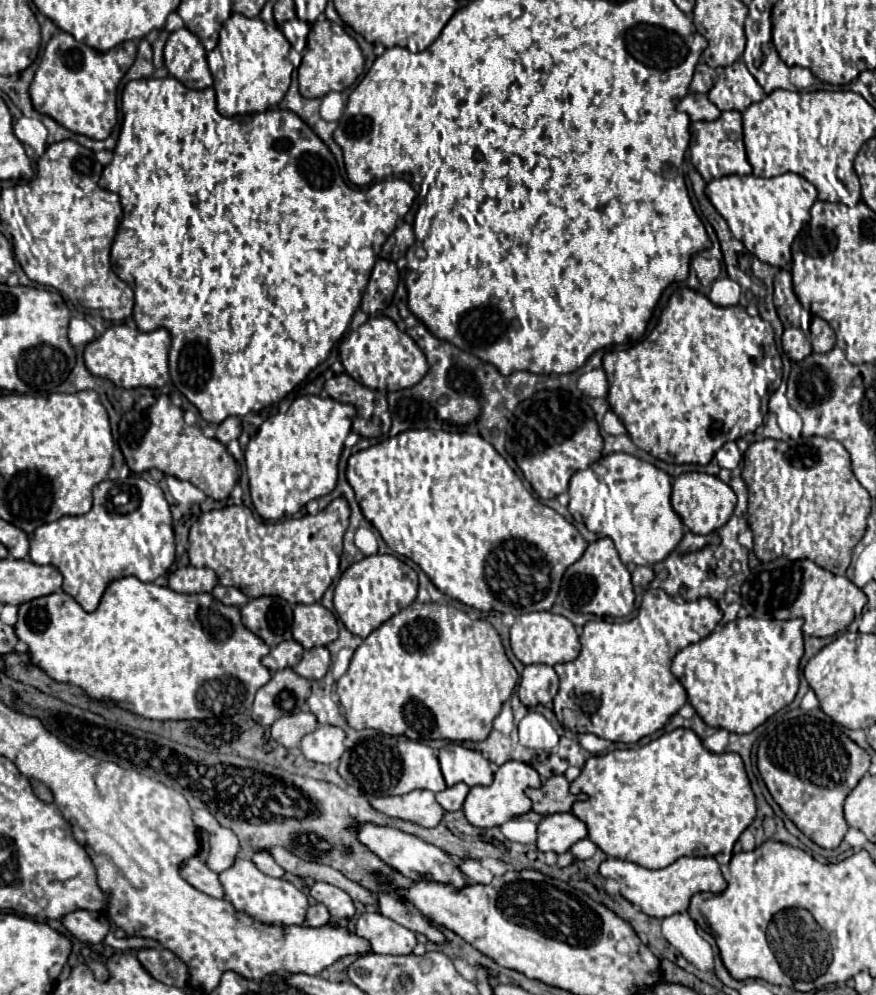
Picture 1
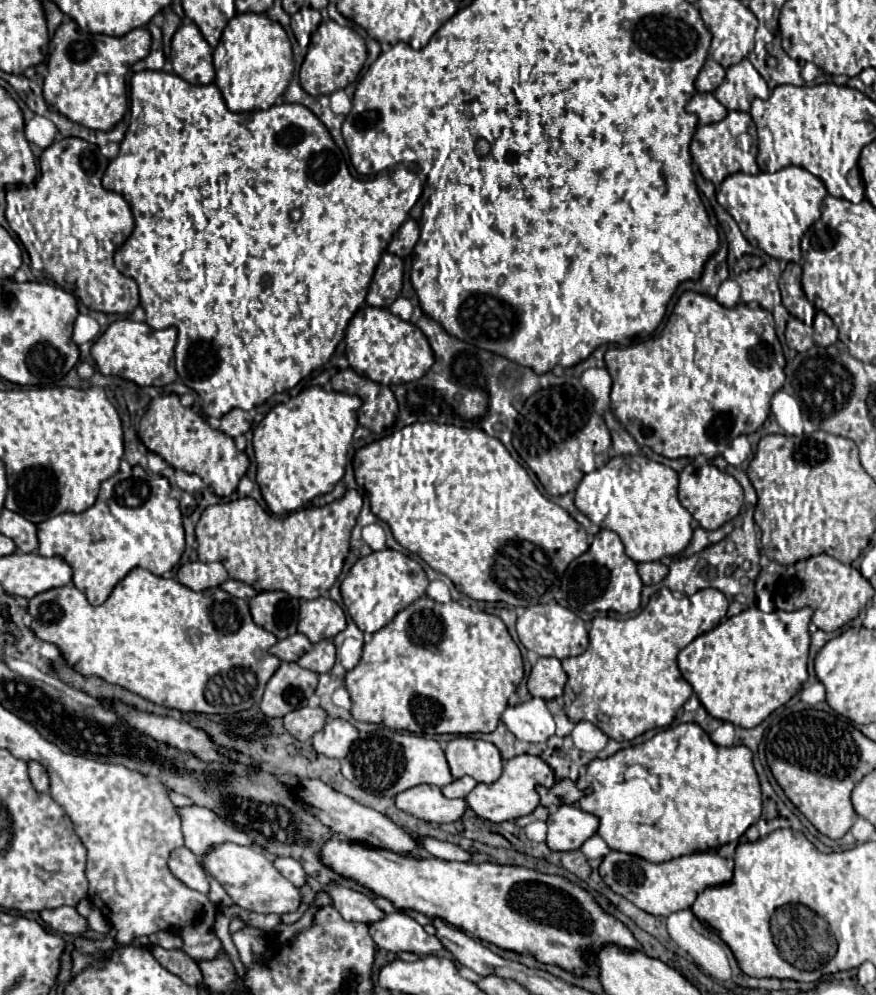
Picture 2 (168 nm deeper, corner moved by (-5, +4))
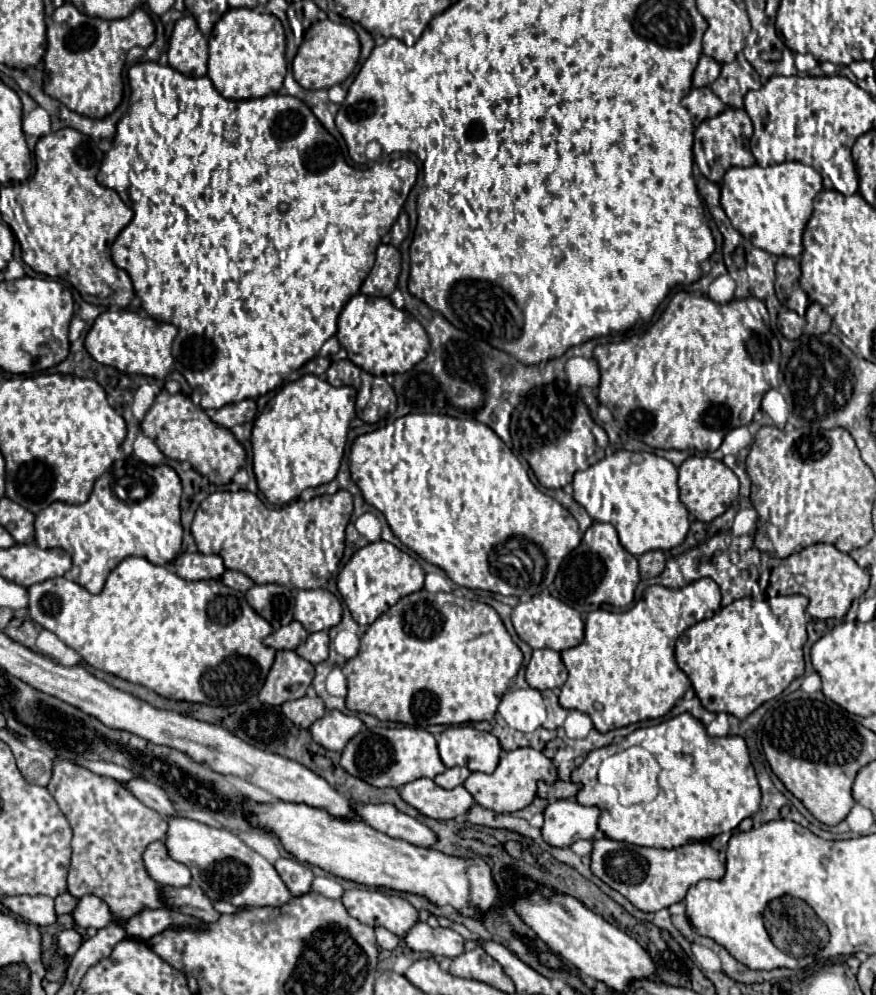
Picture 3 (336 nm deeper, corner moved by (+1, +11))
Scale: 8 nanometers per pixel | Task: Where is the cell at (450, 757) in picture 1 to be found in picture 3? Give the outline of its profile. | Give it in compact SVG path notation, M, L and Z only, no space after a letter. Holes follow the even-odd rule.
M451 726L439 738L439 754L441 754L441 760L443 760L443 764L447 768L467 766L473 772L479 770L479 772L491 774L497 768L497 764L499 764L501 744L499 744L499 740L493 734L475 730L473 726Z

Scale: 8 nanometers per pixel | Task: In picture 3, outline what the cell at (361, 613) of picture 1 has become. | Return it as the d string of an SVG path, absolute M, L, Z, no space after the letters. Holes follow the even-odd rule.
M379 540L357 550L337 576L337 588L349 612L359 626L373 624L383 612L387 612L399 598L423 588L425 572L415 558L399 550L391 542Z

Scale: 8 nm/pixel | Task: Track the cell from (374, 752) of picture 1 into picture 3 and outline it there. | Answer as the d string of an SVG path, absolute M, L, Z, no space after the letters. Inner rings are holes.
M375 726L363 728L341 752L341 766L345 772L365 780L377 788L399 788L407 782L417 778L435 778L437 774L445 772L445 764L439 758L435 736L421 728L389 728L389 726Z

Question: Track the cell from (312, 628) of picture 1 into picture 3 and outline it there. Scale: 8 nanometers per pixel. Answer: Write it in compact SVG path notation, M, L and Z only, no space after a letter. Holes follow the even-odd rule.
M299 590L295 596L293 616L307 632L329 630L341 622L341 602L329 590Z

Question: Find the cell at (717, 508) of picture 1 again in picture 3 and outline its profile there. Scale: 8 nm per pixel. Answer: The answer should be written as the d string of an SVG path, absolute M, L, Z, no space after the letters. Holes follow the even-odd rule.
M691 456L679 466L679 490L681 502L691 512L691 516L701 522L711 522L713 518L721 516L737 498L739 480L733 474L733 470L727 468L721 460L711 460L709 456Z

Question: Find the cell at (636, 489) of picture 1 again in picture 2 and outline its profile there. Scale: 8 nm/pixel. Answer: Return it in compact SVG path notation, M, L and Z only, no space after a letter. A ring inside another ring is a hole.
M641 455L613 457L603 467L587 473L575 491L575 507L595 525L615 531L625 545L625 553L635 563L659 561L665 555L673 557L675 553L683 551L689 545L693 535L693 527L691 527L693 517L677 499L677 473L663 463L657 463Z

